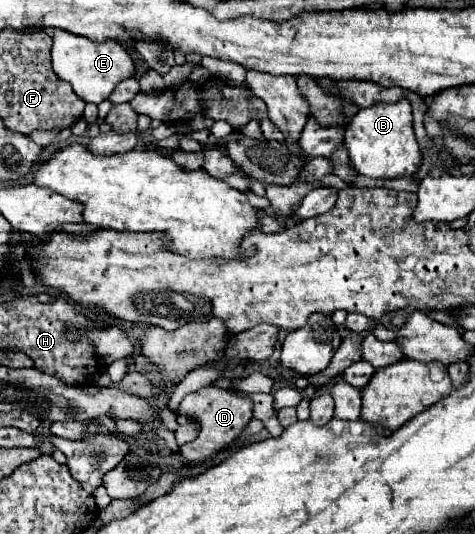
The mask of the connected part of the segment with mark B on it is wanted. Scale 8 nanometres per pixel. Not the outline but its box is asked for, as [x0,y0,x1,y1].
[345,97,419,179]

